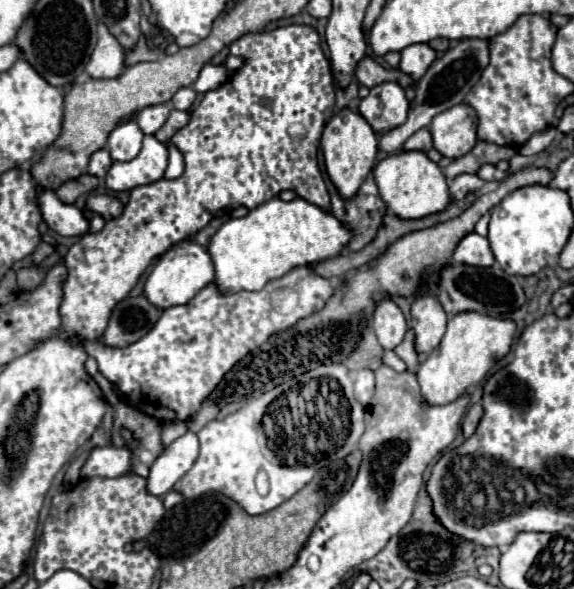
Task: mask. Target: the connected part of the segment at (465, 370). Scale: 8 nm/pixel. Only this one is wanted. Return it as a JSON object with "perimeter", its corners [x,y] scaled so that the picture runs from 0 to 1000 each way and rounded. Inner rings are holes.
{"perimeter":[[[800,530],[779,547],[779,564],[765,587],[733,618],[726,642],[744,686],[782,686],[838,649],[859,621],[887,598],[897,567],[894,543],[873,543],[834,530]]]}

